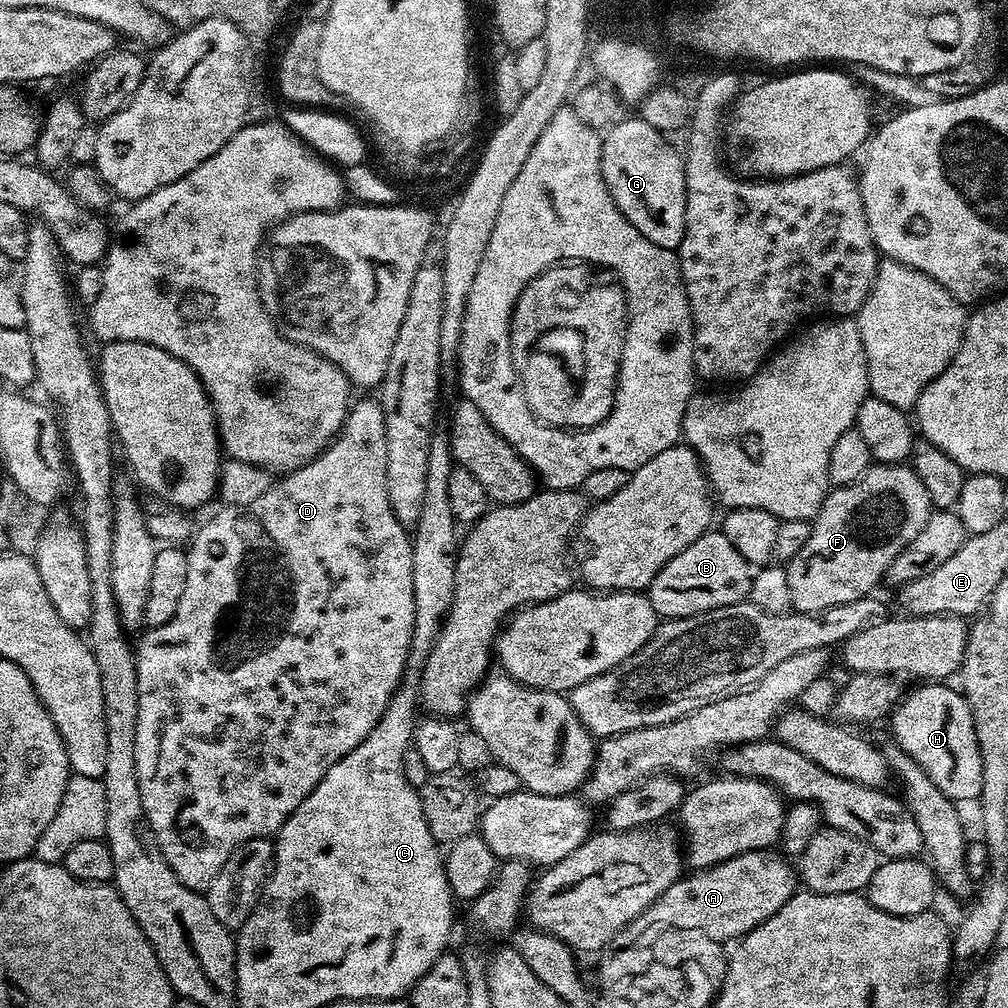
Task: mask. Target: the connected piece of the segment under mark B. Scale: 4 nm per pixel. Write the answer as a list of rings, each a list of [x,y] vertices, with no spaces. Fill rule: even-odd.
[[[709,530],[703,532],[698,539],[690,542],[686,550],[682,550],[648,585],[646,595],[654,606],[657,617],[679,618],[702,614],[706,610],[718,610],[722,606],[742,604],[748,600],[748,591],[752,585],[753,569],[730,546],[730,538],[724,536],[723,531]]]

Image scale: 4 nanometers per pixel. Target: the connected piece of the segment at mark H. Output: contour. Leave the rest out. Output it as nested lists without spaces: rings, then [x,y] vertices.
[[[928,682],[916,686],[896,705],[890,717],[895,743],[911,760],[918,762],[928,777],[953,802],[975,801],[982,790],[982,754],[974,734],[972,711],[967,700],[944,682]]]

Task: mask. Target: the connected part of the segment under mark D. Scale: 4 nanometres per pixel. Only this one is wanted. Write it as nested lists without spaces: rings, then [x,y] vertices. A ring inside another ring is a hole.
[[[379,399],[360,400],[351,405],[348,415],[344,417],[344,427],[340,429],[338,435],[321,451],[312,457],[311,460],[293,467],[291,471],[277,479],[262,494],[262,498],[254,498],[246,506],[234,506],[229,504],[221,507],[221,512],[217,516],[212,516],[204,525],[195,529],[191,537],[190,545],[187,549],[188,561],[186,562],[186,590],[182,590],[182,602],[178,602],[178,610],[170,622],[166,622],[157,628],[148,628],[145,636],[141,638],[140,644],[135,645],[136,669],[138,670],[138,738],[134,746],[134,758],[138,766],[138,790],[142,794],[142,802],[146,810],[146,818],[156,835],[158,846],[166,858],[166,862],[174,870],[174,874],[190,890],[204,894],[207,893],[210,882],[226,866],[230,854],[238,846],[242,846],[248,840],[263,840],[272,838],[279,833],[280,828],[290,818],[290,814],[300,805],[304,799],[311,794],[322,782],[326,770],[334,766],[350,750],[354,750],[374,730],[374,726],[382,718],[390,698],[400,687],[404,673],[408,666],[408,651],[410,642],[414,634],[414,574],[412,573],[412,542],[409,529],[400,524],[394,518],[394,512],[390,510],[390,498],[386,494],[386,426],[384,425],[384,411],[380,405]]]

